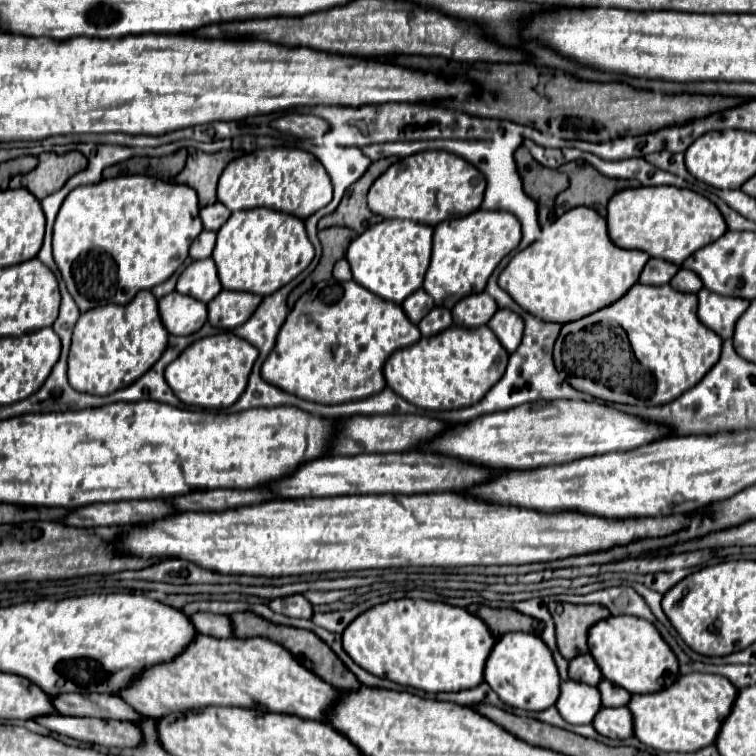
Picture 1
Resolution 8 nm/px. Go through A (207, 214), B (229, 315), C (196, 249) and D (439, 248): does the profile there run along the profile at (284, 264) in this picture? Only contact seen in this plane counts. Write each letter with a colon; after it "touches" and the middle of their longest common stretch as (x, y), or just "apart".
A: touches (225, 222)
B: touches (243, 291)
C: touches (214, 245)
D: apart

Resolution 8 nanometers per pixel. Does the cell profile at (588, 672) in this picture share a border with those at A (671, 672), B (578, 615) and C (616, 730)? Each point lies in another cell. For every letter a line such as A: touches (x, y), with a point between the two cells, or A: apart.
A: touches (596, 664)
B: touches (577, 656)
C: apart

